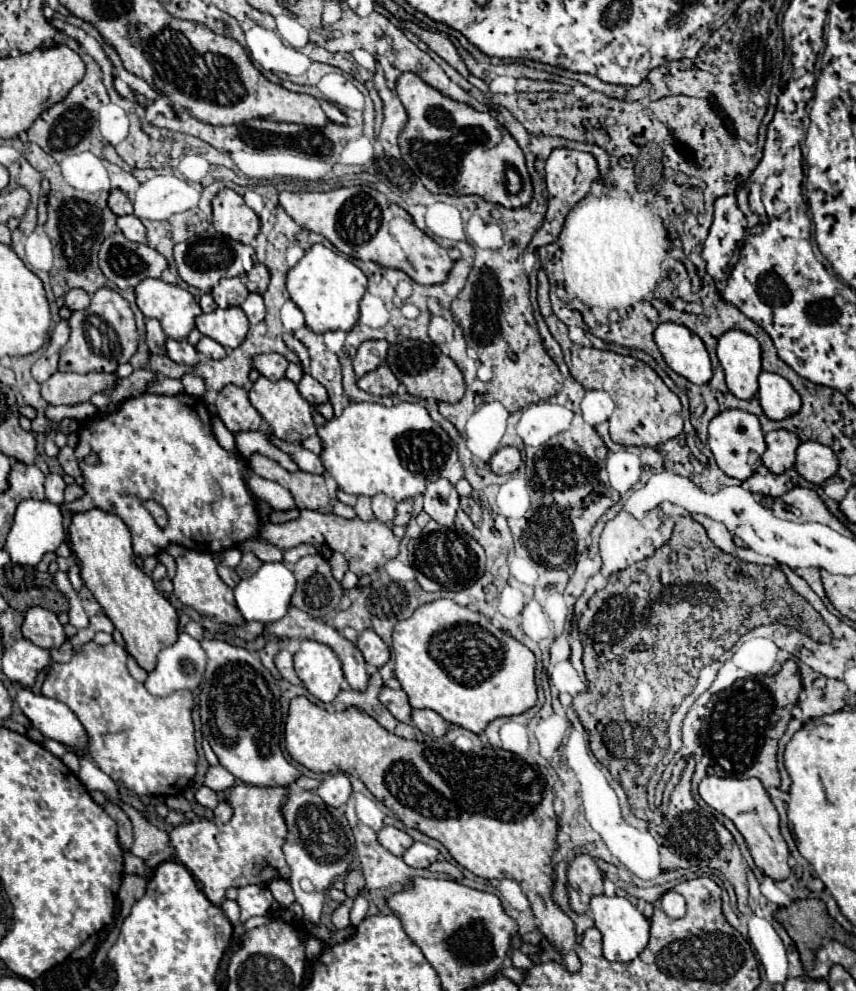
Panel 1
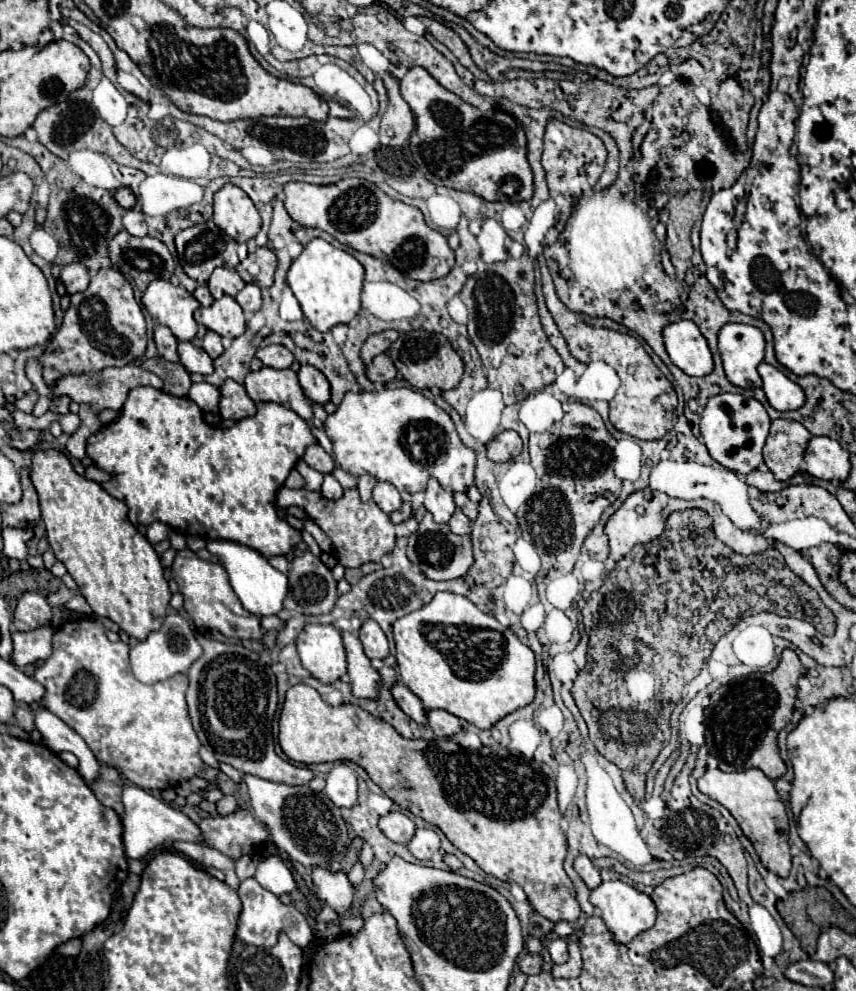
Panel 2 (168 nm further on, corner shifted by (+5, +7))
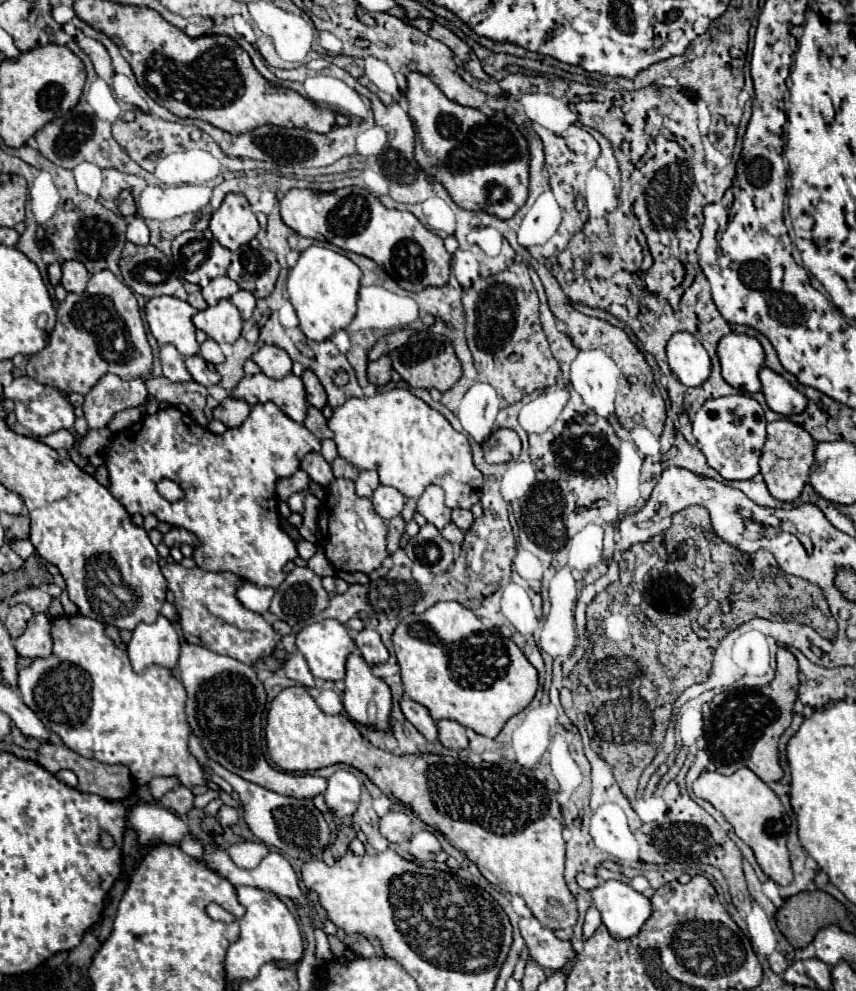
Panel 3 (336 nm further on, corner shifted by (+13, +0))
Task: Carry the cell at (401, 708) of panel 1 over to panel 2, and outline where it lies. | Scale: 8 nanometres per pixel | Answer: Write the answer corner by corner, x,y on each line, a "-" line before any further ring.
399,671
397,673
397,680
395,686
391,688
391,692
393,692
393,698
395,698
395,702
397,702
397,706
409,716
409,718
413,718
417,724
427,724
427,718
425,718
425,708
421,706
421,702
419,702
419,698
405,686
402,682

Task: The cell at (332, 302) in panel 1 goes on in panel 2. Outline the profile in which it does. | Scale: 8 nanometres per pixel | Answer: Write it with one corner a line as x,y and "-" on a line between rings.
313,238
303,248
301,256
293,260
287,272
287,284
299,300
309,324
321,332
327,332
337,324
349,324
357,316
361,308
359,294
363,286
363,266
349,252
335,248
321,238

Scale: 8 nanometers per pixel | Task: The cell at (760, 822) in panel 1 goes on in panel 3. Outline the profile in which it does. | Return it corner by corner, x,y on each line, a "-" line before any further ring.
741,767
733,775
703,771
693,783
693,791
697,797
707,799
717,811
725,815
725,819
733,825
735,833
753,849
757,863
767,877
771,877
777,885
789,885
793,881
785,827
781,821
785,809
773,789
769,789
769,785
765,785
749,767

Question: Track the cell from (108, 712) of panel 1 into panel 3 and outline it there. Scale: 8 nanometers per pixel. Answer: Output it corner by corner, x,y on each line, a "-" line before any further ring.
63,615
51,621
53,625
53,653
47,659
33,659
29,667
19,671
19,691
25,705
75,753
97,759
101,763
121,763
131,769
139,785
153,777
177,775
181,785
205,785
203,771
189,751
189,723
185,715
185,687
165,667
147,667
135,673
127,651
119,649
105,633
105,623
85,615

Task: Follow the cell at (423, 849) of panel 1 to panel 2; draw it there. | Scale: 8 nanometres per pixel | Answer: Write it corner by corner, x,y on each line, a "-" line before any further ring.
425,828
425,830
415,832
407,848
417,860
429,860
441,848
441,844
439,844
439,836
433,830

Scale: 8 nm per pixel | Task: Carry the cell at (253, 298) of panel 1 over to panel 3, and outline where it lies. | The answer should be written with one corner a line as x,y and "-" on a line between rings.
237,291
237,295
233,295
229,301
239,309
239,313
241,313
243,319
249,319
251,313
253,313
253,309
255,309
255,301
257,299
249,291

